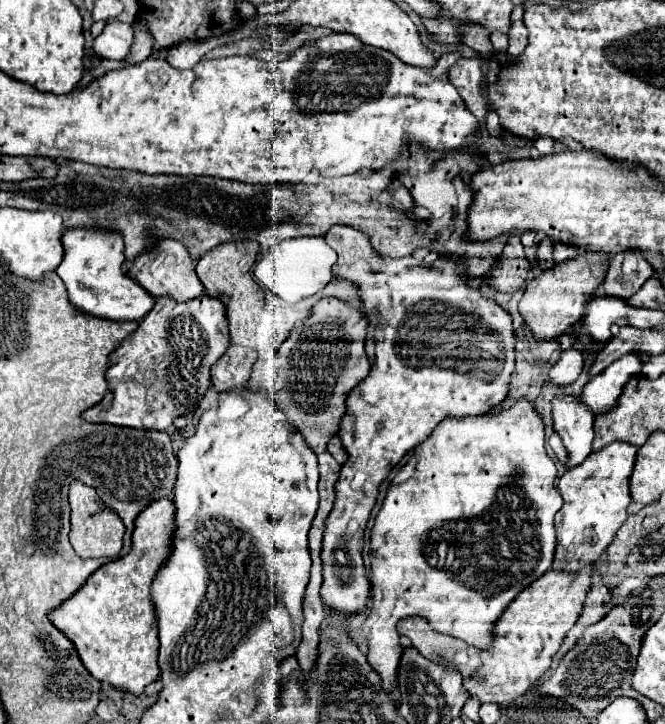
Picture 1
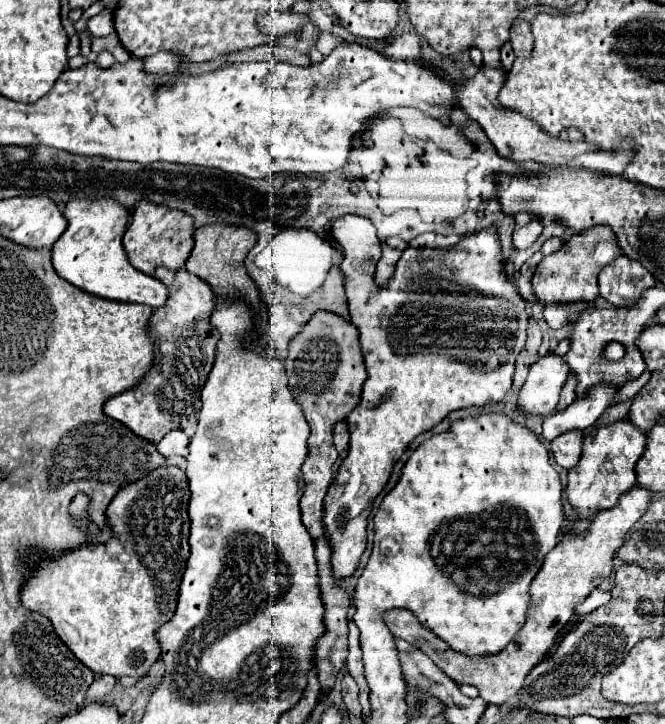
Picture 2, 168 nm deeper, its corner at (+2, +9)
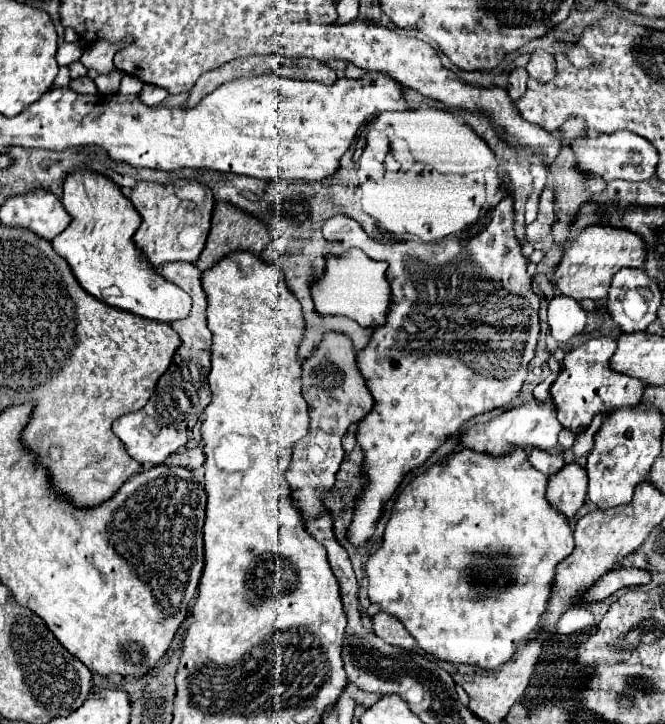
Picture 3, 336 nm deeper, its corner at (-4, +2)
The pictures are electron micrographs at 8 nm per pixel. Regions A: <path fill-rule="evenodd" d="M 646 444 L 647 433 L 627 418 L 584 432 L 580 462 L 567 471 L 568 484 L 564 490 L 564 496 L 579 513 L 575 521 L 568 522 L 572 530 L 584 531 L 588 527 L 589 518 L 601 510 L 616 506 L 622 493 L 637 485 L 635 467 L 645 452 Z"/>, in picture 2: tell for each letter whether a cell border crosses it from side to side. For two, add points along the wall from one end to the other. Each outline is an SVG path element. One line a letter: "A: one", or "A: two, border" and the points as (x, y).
A: one

